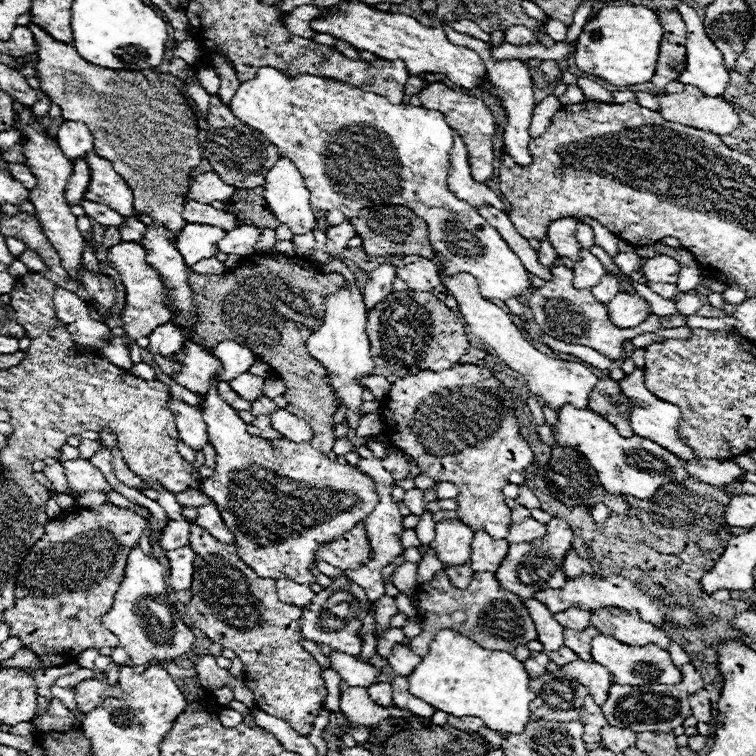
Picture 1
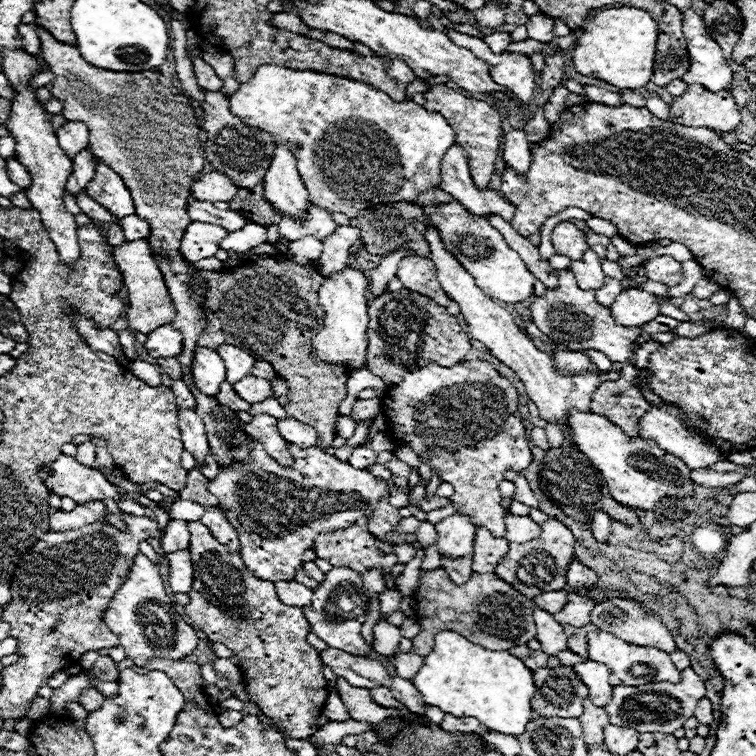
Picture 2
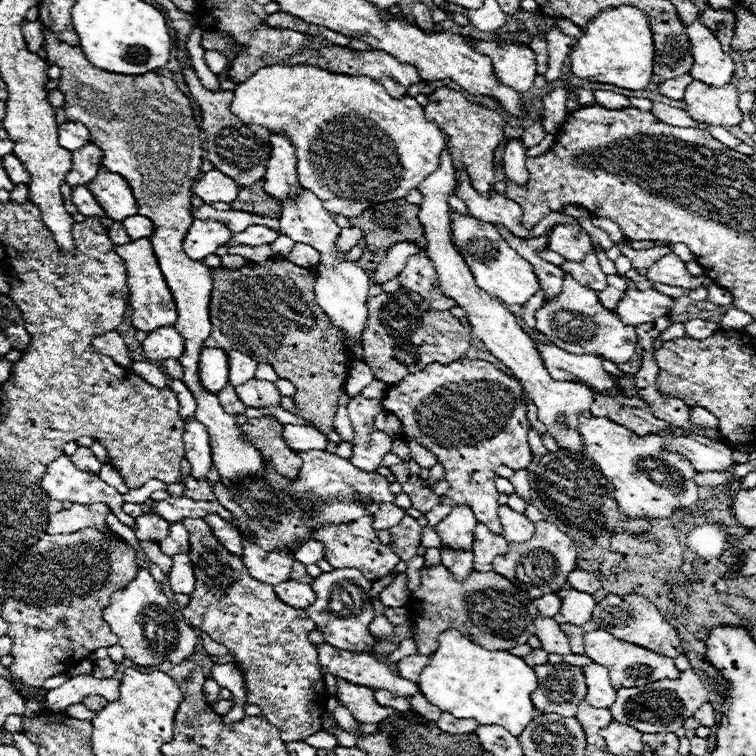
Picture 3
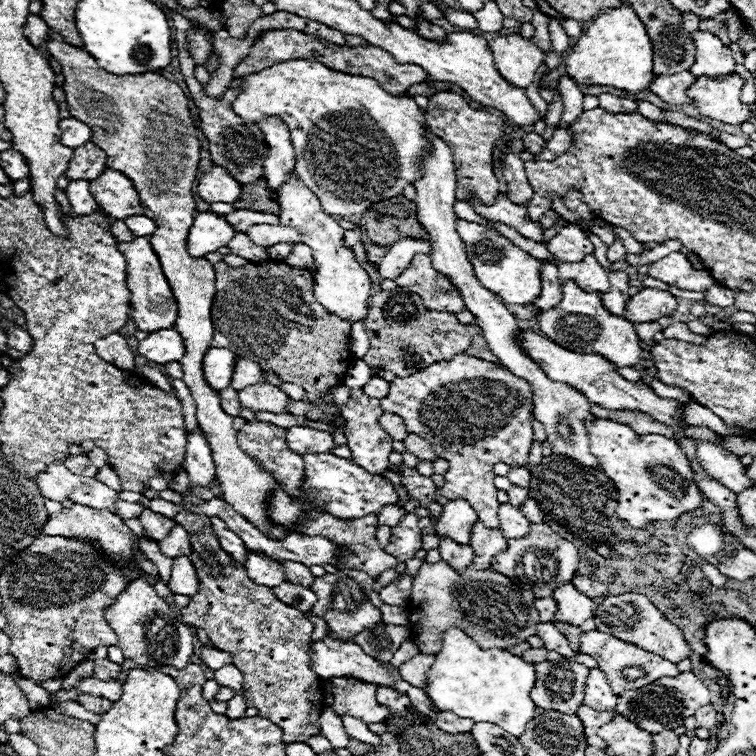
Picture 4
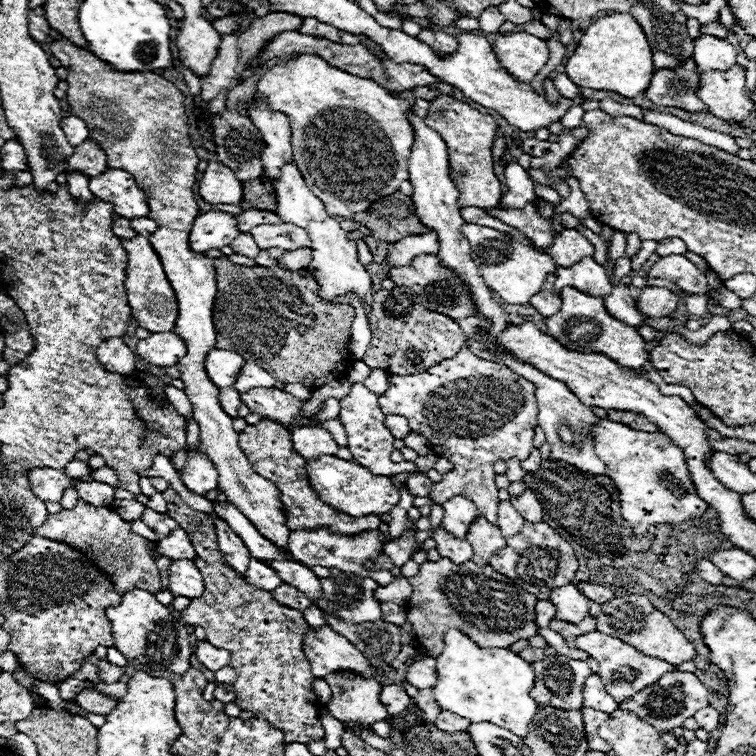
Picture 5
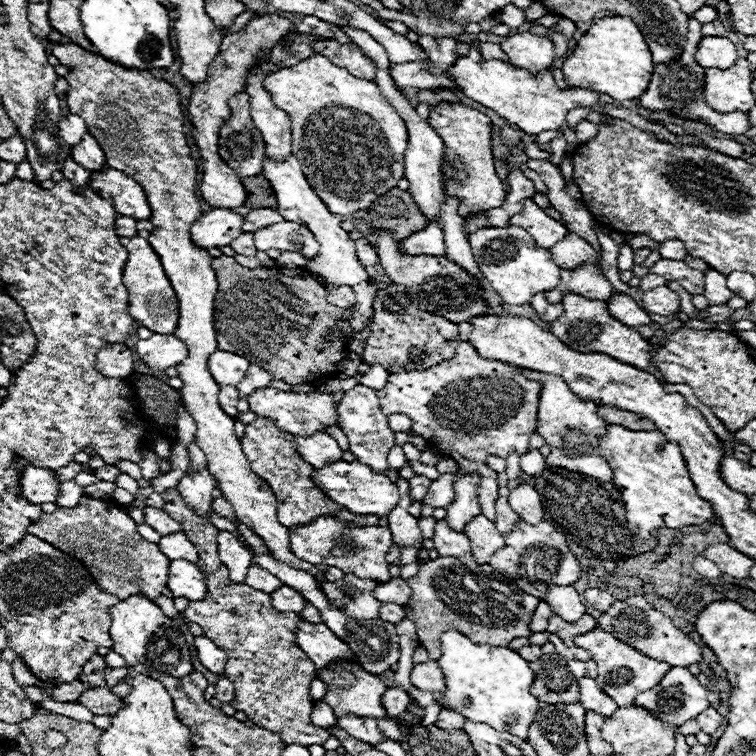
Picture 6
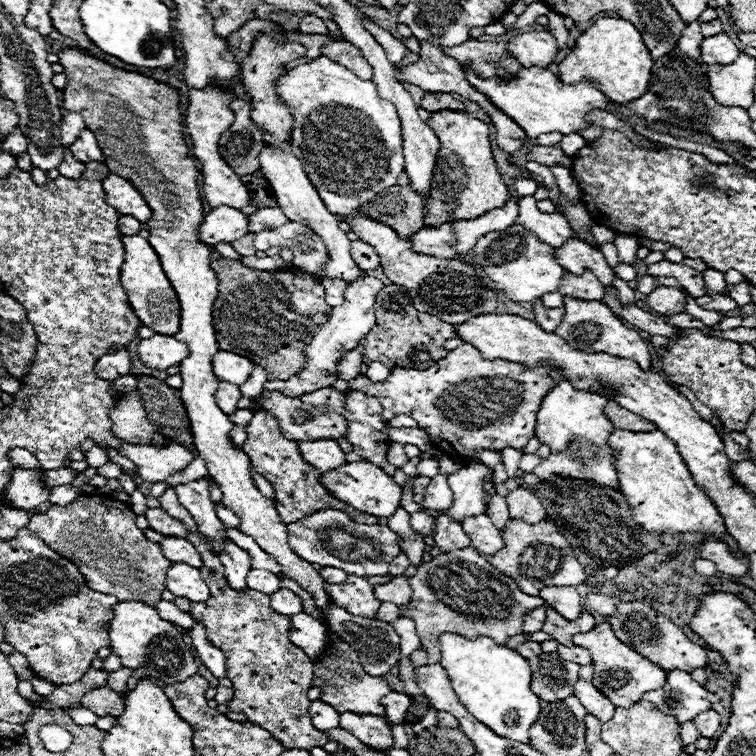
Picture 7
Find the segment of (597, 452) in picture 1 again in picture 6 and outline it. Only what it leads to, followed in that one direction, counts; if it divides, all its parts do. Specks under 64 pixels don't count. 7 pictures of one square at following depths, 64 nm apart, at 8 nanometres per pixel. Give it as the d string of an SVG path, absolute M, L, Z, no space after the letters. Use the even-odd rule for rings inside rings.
M608 424L598 450L614 472L614 484L622 494L626 520L638 526L640 532L654 528L682 528L690 524L704 524L714 518L710 502L696 494L696 488L686 470L680 446L668 442L658 430L628 430L618 424Z

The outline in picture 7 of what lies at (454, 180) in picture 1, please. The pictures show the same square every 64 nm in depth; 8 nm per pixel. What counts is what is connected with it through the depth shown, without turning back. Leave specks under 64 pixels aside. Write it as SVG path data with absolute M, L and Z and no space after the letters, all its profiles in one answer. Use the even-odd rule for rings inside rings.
M524 196L520 200L520 214L516 224L530 228L530 232L534 232L538 240L544 240L544 244L550 244L554 248L562 246L568 238L576 238L576 232L572 232L568 220L562 214L540 212L532 196Z

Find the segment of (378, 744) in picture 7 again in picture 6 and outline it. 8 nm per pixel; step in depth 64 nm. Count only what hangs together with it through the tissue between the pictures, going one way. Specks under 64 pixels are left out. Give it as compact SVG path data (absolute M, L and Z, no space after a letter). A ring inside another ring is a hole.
M342 716L338 720L338 726L342 730L346 730L352 738L356 740L362 740L366 744L376 744L376 742L382 742L386 740L380 730L378 730L378 720L372 720L372 718L356 718L356 716Z

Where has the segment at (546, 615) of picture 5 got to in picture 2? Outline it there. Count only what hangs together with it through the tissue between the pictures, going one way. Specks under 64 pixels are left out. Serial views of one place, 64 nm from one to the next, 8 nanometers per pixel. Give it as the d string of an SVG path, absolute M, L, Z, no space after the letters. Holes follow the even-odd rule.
M566 586L564 590L542 592L542 594L534 596L534 602L536 602L540 608L544 608L546 612L556 614L556 612L562 610L562 606L566 606L566 600L568 600L568 592L566 592L566 590L568 590L568 586Z

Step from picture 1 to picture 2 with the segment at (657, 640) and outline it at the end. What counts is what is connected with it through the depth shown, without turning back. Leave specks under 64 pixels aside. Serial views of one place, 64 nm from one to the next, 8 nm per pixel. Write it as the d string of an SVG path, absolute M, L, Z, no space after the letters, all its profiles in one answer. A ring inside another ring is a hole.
M606 600L596 604L590 622L606 632L614 632L614 636L628 644L654 646L668 654L676 650L672 634L658 616L652 610L644 612L642 606L630 600ZM618 602L628 602L628 606L620 606Z

